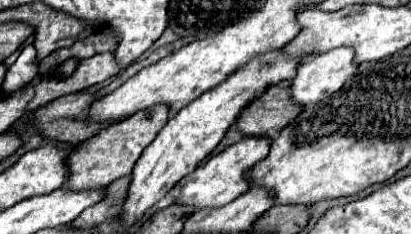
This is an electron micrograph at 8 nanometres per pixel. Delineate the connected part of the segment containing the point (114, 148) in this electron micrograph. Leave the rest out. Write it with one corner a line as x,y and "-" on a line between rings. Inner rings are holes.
152,107
152,111
132,115
112,127
102,129
92,139
80,143
80,147
68,157
70,177
66,181
66,187
74,189
74,191
80,191
86,187
98,189
98,187
108,187
118,177
130,175
132,167
138,161
138,157
142,155
142,151
154,141
154,137
166,125
168,119
170,119
168,107

